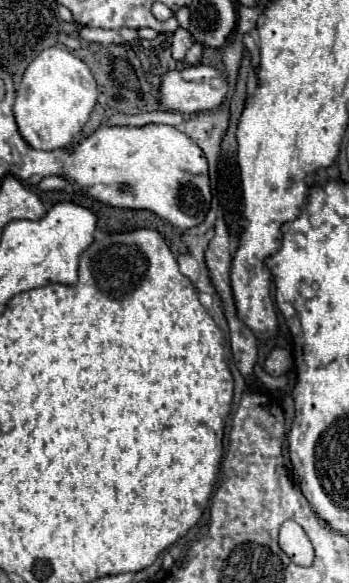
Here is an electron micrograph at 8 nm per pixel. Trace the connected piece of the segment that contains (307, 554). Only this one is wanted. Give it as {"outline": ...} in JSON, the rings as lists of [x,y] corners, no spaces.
{"outline":[[[286,521],[282,525],[280,547],[296,565],[310,565],[314,561],[314,547],[296,521]]]}

